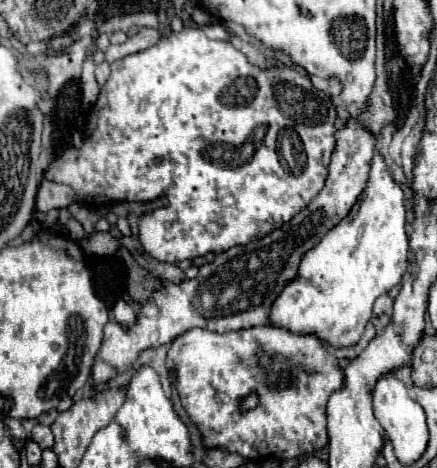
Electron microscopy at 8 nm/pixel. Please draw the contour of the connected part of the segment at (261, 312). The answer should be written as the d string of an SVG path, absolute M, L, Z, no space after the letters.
M343 125L335 131L335 149L331 155L325 187L289 223L249 245L233 247L225 253L219 253L215 261L199 269L199 275L195 279L185 279L177 285L169 283L167 287L155 291L149 301L141 305L141 309L137 311L137 319L131 327L125 329L121 323L109 321L105 325L103 345L93 363L93 383L101 385L111 381L119 373L131 369L145 349L167 345L189 329L201 327L207 331L227 333L265 325L265 315L271 303L277 299L285 283L297 275L297 267L303 253L315 247L329 229L333 229L341 219L345 219L345 215L365 189L369 179L369 165L375 155L375 145L377 139L369 129L357 125Z

